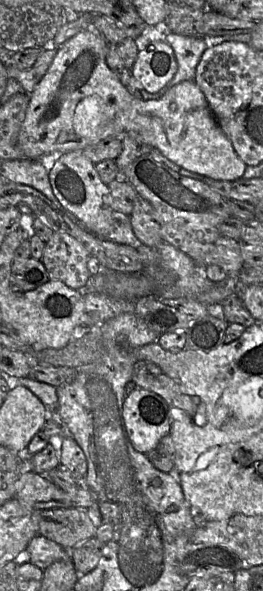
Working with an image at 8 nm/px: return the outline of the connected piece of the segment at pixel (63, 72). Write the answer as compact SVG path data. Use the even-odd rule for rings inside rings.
M85 30L79 32L58 48L57 54L46 74L29 95L29 104L19 133L19 146L24 154L24 158L42 160L48 163L60 154L69 151L83 151L86 147L96 144L107 137L118 137L123 141L123 133L138 132L143 137L143 142L159 150L166 158L188 171L214 180L236 180L242 178L247 165L239 158L231 141L219 127L204 93L194 80L182 81L176 84L158 99L143 100L137 98L122 84L119 76L108 67L105 59L106 44L107 42L98 32Z

